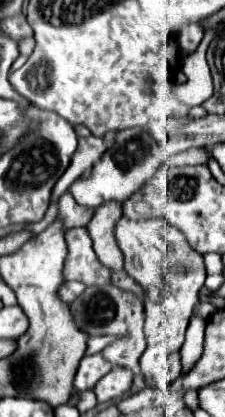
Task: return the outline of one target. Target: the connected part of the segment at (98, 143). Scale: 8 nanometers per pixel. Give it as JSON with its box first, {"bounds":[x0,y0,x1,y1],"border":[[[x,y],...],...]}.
{"bounds":[51,136,108,201],"border":[[[96,136],[80,138],[78,150],[74,152],[68,170],[66,170],[66,172],[60,176],[60,180],[56,182],[52,191],[51,200],[58,201],[60,194],[62,194],[64,190],[68,190],[70,184],[72,184],[84,170],[88,170],[90,166],[94,166],[94,164],[102,158],[102,154],[106,152],[106,148],[108,148],[108,146],[106,146],[104,138],[96,138]]]}

